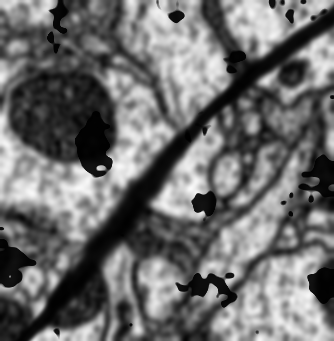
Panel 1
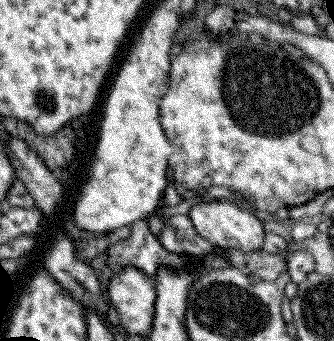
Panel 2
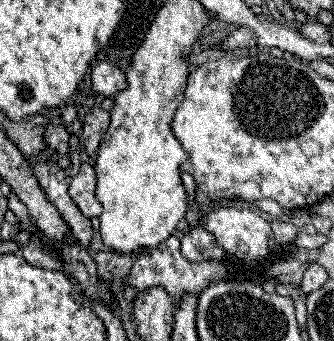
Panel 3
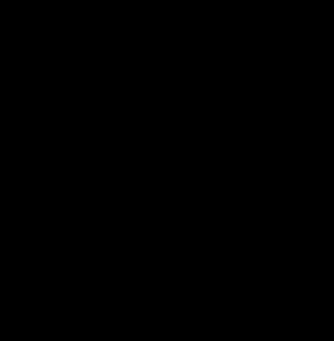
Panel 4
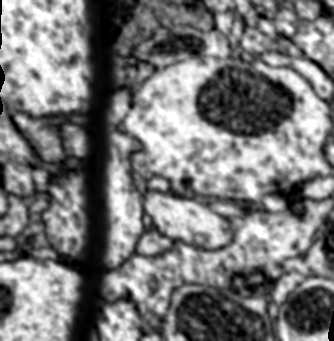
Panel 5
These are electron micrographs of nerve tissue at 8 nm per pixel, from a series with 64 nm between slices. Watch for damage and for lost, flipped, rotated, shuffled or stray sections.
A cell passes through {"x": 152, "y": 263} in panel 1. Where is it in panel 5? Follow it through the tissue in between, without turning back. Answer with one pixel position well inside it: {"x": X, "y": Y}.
{"x": 119, "y": 326}

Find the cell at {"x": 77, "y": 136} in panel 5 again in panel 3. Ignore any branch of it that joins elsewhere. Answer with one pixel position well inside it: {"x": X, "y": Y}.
{"x": 57, "y": 138}

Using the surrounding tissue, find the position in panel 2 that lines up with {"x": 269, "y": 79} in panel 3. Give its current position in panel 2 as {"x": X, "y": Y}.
{"x": 253, "y": 70}

